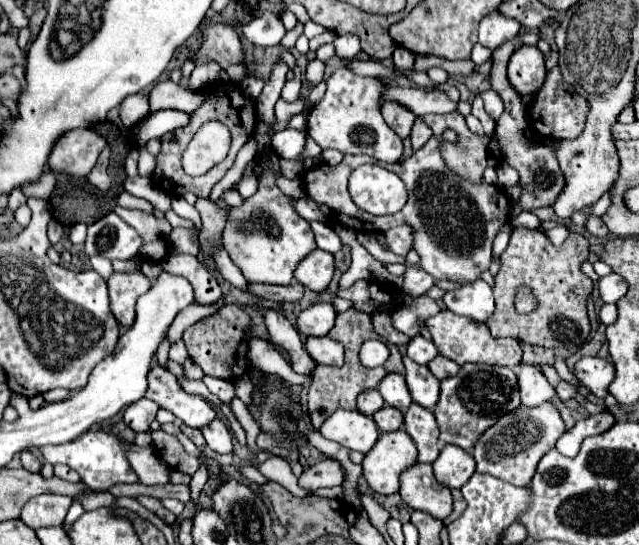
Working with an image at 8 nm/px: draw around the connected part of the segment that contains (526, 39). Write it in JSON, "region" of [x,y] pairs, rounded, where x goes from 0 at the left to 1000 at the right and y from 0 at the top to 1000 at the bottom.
{"region":[[[815,57],[809,68],[803,68],[800,75],[787,79],[778,94],[772,94],[772,127],[768,127],[768,163],[775,171],[781,171],[781,178],[790,189],[790,207],[781,215],[775,244],[778,244],[781,259],[784,259],[784,273],[787,273],[790,295],[803,310],[809,310],[809,317],[815,321],[815,361],[809,365],[809,376],[818,387],[834,387],[840,380],[865,376],[872,358],[878,354],[878,347],[884,339],[884,328],[881,328],[881,317],[875,310],[875,295],[872,295],[869,273],[862,266],[856,266],[856,262],[837,262],[837,259],[825,255],[822,248],[815,248],[815,240],[825,233],[825,200],[815,189],[815,174],[803,163],[803,156],[793,145],[793,112],[800,105],[800,97],[809,86],[815,86],[815,83],[840,83],[840,75],[844,75],[844,68],[837,61]]]}

